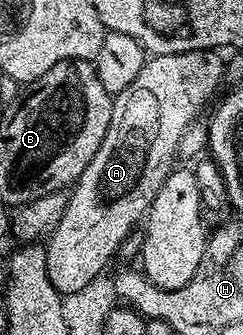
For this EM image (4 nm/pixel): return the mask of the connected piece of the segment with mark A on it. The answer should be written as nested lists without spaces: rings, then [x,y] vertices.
[[[214,50],[150,56],[136,82],[132,82],[128,90],[114,96],[108,134],[104,134],[100,150],[96,150],[92,162],[88,162],[84,174],[73,185],[64,218],[60,218],[60,226],[56,226],[56,230],[50,233],[45,245],[48,278],[63,296],[83,290],[93,279],[103,275],[110,259],[119,255],[122,244],[143,223],[160,186],[164,186],[175,167],[180,138],[184,138],[188,126],[199,119],[201,112],[198,111],[217,90],[218,83],[223,83],[224,60],[218,56],[221,55]]]

